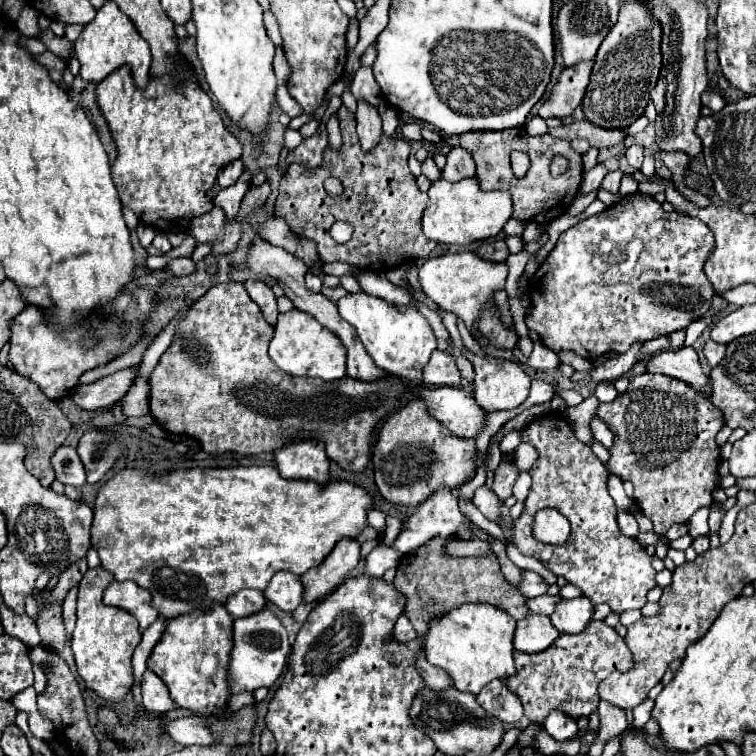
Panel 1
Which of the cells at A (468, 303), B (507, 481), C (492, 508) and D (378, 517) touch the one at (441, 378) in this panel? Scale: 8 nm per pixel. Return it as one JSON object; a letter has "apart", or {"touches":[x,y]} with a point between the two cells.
{"A":"apart","B":"apart","C":"apart","D":"apart"}

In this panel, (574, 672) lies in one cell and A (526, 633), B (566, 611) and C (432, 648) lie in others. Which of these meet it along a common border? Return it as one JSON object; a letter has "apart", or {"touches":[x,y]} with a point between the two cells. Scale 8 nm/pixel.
{"A":{"touches":[537,651]},"B":{"touches":[577,633]},"C":{"touches":[514,666]}}

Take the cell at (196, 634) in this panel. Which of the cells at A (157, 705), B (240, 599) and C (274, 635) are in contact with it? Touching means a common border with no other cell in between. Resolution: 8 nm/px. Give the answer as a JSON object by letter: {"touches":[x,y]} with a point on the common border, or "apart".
{"A":{"touches":[165,684]},"B":{"touches":[228,611]},"C":{"touches":[229,658]}}

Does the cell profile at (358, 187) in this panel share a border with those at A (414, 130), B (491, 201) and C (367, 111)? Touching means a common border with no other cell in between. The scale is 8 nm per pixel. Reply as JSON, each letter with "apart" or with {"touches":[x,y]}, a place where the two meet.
{"A":{"touches":[403,137]},"B":{"touches":[421,222]},"C":{"touches":[359,141]}}

